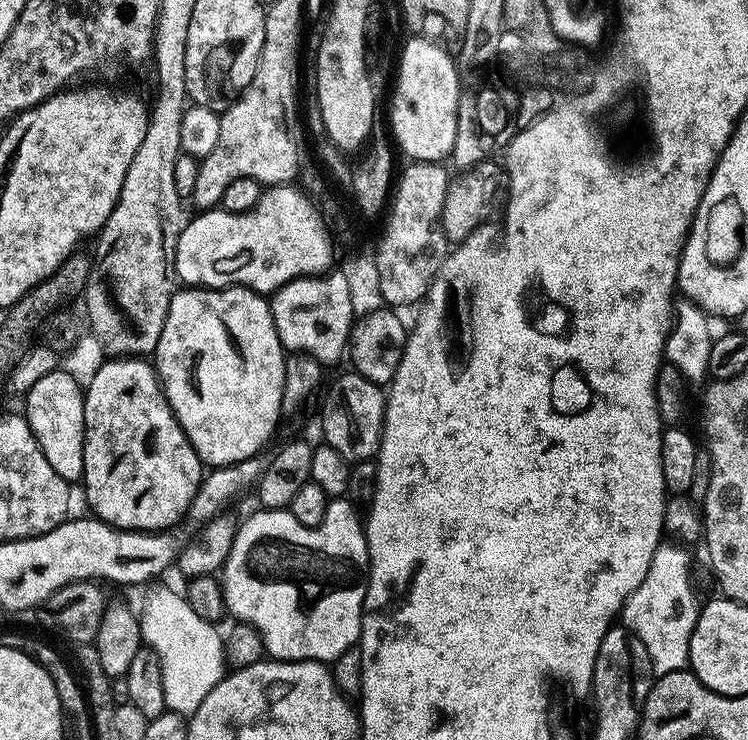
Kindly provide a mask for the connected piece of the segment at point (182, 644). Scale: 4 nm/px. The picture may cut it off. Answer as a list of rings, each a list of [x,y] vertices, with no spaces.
[[[156,588],[144,600],[144,612],[139,613],[140,618],[140,639],[147,647],[152,648],[158,654],[158,662],[162,662],[162,690],[166,693],[166,709],[170,712],[176,712],[178,715],[188,718],[193,712],[198,710],[198,706],[202,706],[202,702],[206,698],[206,694],[210,694],[210,690],[214,690],[214,686],[218,686],[218,682],[224,679],[226,675],[226,640],[213,621],[202,618],[192,608],[192,603],[189,602],[187,595],[175,592],[172,588]]]

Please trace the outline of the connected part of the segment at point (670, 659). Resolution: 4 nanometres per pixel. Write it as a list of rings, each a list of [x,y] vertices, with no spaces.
[[[661,543],[660,549],[654,554],[654,562],[650,562],[650,570],[646,570],[646,578],[642,578],[642,586],[630,594],[622,609],[622,624],[628,631],[633,632],[646,646],[646,654],[652,663],[652,670],[656,676],[665,676],[671,672],[678,672],[689,667],[690,634],[694,634],[694,626],[700,617],[702,600],[696,597],[696,588],[692,585],[692,556],[687,547],[679,543]]]

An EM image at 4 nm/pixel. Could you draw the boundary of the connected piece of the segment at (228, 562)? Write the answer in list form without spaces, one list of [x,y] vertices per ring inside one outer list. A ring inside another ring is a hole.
[[[332,498],[328,501],[326,518],[316,528],[307,528],[294,518],[290,510],[269,508],[259,510],[253,516],[248,516],[236,529],[233,548],[224,562],[222,569],[222,587],[224,589],[224,607],[229,613],[236,615],[235,619],[242,624],[250,624],[262,638],[265,653],[274,660],[319,660],[331,662],[337,660],[346,650],[357,647],[362,636],[364,623],[364,599],[368,589],[368,543],[364,537],[362,516],[358,513],[357,505],[347,498]]]

